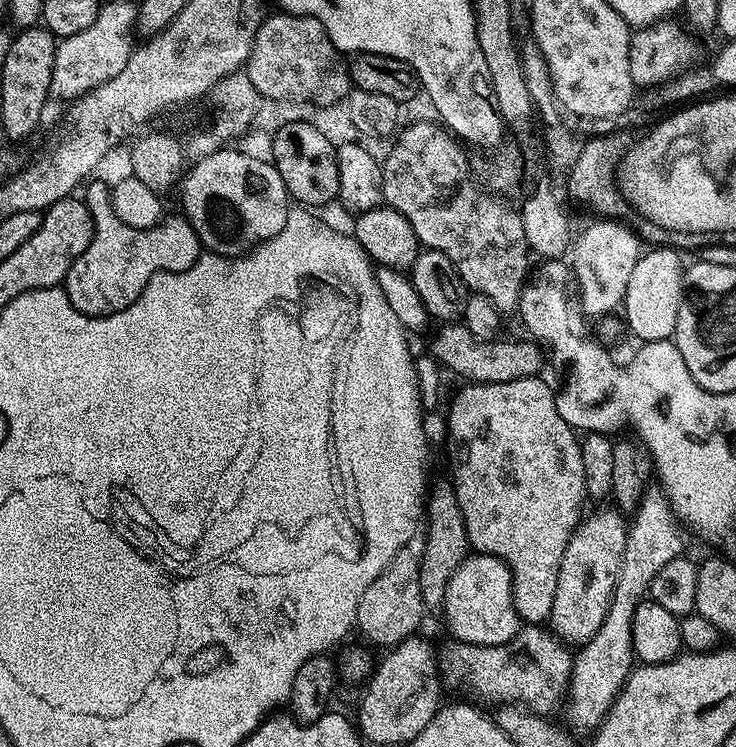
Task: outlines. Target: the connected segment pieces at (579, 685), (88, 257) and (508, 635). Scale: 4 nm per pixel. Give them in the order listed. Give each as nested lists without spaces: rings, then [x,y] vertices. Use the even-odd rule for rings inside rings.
[[[645,495],[639,503],[639,508],[635,511],[632,521],[630,529],[627,531],[628,542],[624,547],[624,557],[616,575],[616,589],[612,592],[612,601],[606,610],[606,618],[600,629],[592,635],[592,639],[575,653],[572,674],[568,677],[566,685],[568,720],[576,728],[589,728],[589,730],[599,728],[600,723],[606,718],[606,714],[612,709],[612,703],[616,701],[616,695],[620,692],[621,686],[628,679],[628,674],[634,667],[634,653],[632,651],[634,610],[649,595],[652,580],[658,574],[658,570],[662,566],[666,566],[666,562],[685,555],[684,540],[679,534],[679,532],[682,532],[681,525],[676,517],[672,515],[672,509],[668,507],[668,501],[663,495]]]
[[[111,207],[97,211],[90,246],[64,275],[62,287],[72,305],[84,316],[109,316],[138,299],[154,273],[165,271],[169,265],[173,272],[186,270],[194,259],[192,226],[180,214],[166,220],[152,228],[131,228],[112,214]],[[171,260],[173,264],[168,264]]]
[[[483,554],[469,555],[452,572],[447,573],[445,582],[442,584],[442,609],[444,608],[444,620],[448,628],[457,637],[461,644],[487,644],[489,646],[501,646],[507,640],[514,641],[522,628],[520,615],[512,601],[512,576],[508,568],[496,556]]]

